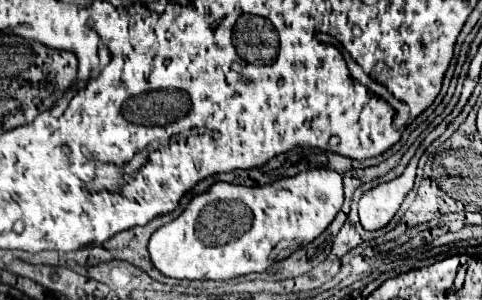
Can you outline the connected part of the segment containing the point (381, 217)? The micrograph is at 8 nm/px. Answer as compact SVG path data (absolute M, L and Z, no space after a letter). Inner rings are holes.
M446 118L438 128L434 128L432 134L428 134L422 140L420 148L416 150L414 158L410 160L410 164L406 166L406 170L404 170L402 176L398 176L398 178L394 178L390 182L378 184L376 188L372 188L366 194L362 194L362 198L360 198L360 224L366 230L380 230L380 228L384 228L392 220L392 216L400 208L404 196L412 190L414 176L416 176L416 164L418 164L422 152L426 150L426 146L430 142L434 142L446 130L448 122L450 120Z

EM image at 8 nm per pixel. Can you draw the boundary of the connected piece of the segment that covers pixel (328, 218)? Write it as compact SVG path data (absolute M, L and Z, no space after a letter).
M312 168L312 170L304 170L300 172L298 176L290 176L290 178L282 178L282 180L276 180L276 184L266 184L266 186L238 186L238 184L228 184L228 182L216 182L212 184L206 192L202 194L196 194L186 210L172 222L164 224L162 228L158 228L152 238L150 238L150 244L148 244L148 250L150 250L150 258L154 262L154 266L170 276L170 278L178 278L178 280L232 280L232 278L238 278L238 276L244 276L244 274L250 274L250 272L264 272L268 270L274 262L290 256L292 252L298 250L298 246L302 244L310 244L316 236L320 236L328 224L334 220L334 216L338 214L338 210L342 208L342 174L338 172L330 172L330 168Z

